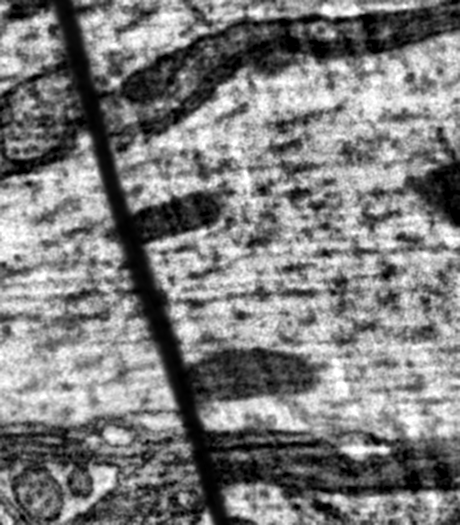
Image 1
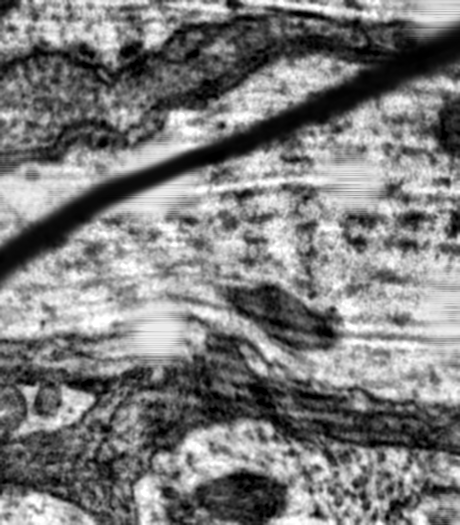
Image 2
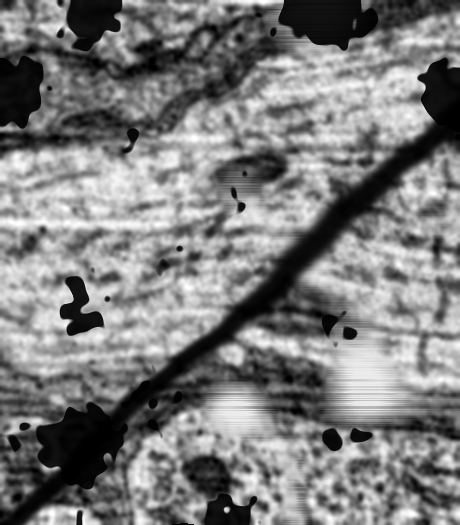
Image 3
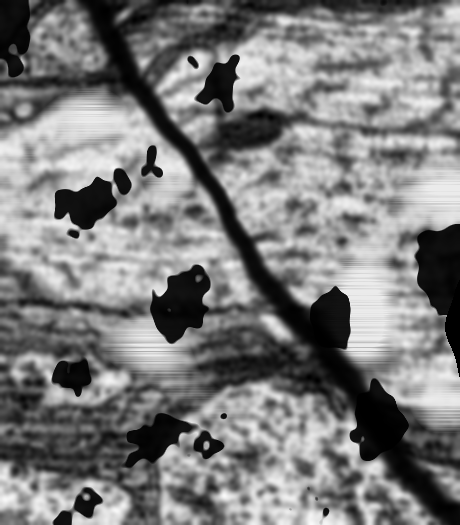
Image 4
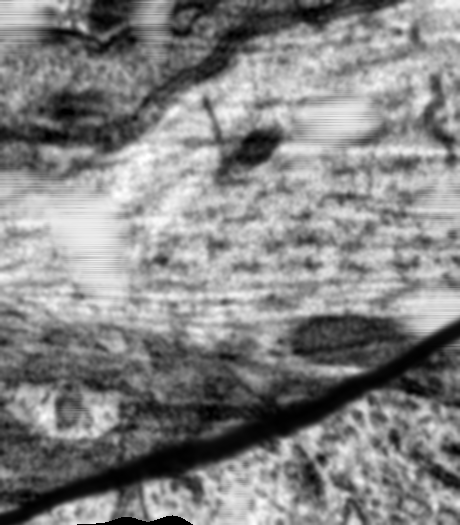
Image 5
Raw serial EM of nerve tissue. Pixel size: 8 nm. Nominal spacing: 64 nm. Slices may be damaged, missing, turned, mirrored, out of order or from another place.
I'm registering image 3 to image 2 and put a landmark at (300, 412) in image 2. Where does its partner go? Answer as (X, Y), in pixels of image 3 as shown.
(268, 394)

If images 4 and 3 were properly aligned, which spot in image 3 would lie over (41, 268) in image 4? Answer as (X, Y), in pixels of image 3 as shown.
(31, 333)

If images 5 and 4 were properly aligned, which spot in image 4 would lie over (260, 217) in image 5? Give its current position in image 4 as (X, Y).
(262, 202)

